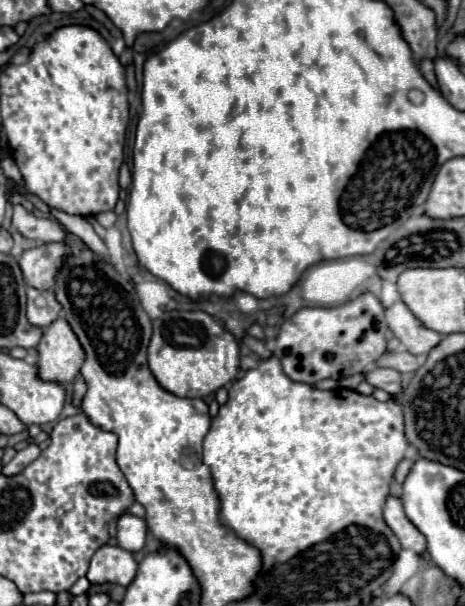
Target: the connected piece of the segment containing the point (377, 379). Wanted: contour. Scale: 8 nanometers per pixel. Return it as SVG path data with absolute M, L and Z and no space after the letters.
M376 367L372 371L366 371L364 373L364 379L372 387L384 389L390 395L396 395L400 391L400 373L394 371L394 369L380 369L380 367Z

